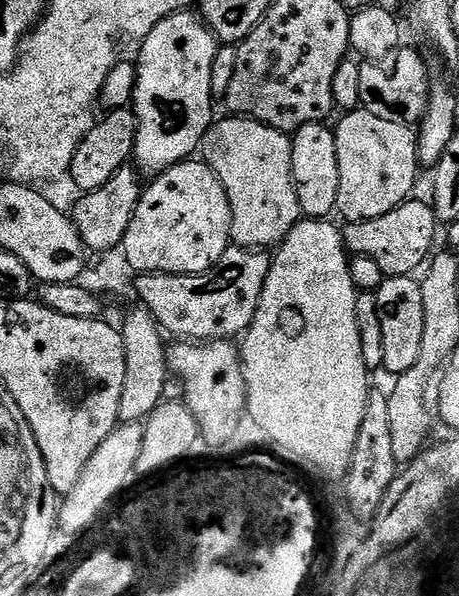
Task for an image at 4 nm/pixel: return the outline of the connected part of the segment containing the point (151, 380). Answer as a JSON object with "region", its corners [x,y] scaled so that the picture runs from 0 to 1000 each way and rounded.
{"region":[[[294,512],[270,532],[264,554],[272,579],[272,649],[264,653],[259,706],[312,710],[333,693],[333,686],[342,686],[342,680],[357,674],[353,653],[368,634],[357,564],[346,544],[309,512]]]}

